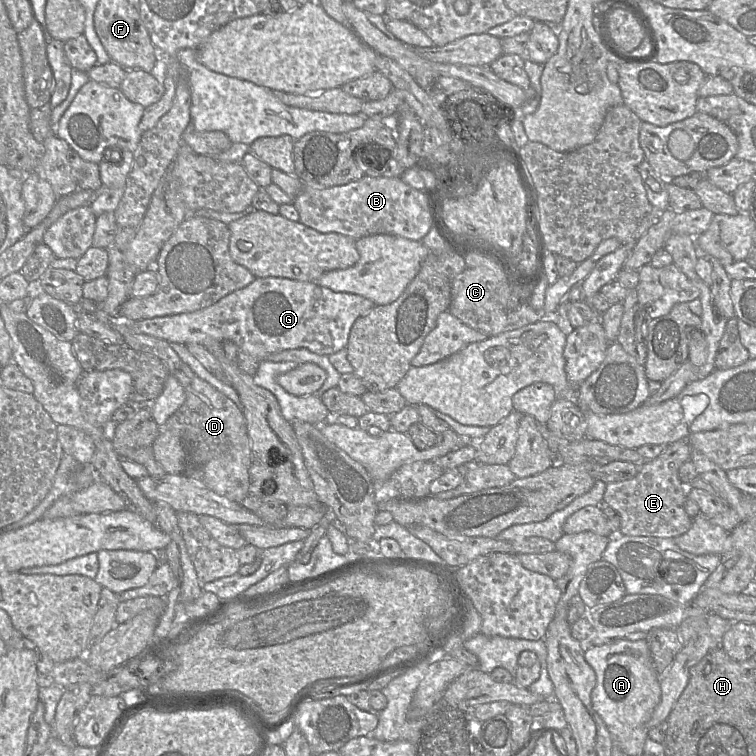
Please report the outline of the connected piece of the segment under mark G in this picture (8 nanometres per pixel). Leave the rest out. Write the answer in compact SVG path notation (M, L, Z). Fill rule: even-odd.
M280 277L256 278L248 286L236 290L215 304L194 312L155 317L129 322L137 333L148 334L169 343L199 343L230 340L257 361L290 349L306 348L318 355L331 355L346 348L354 322L367 315L374 302L357 294L334 292L316 282L302 282Z

